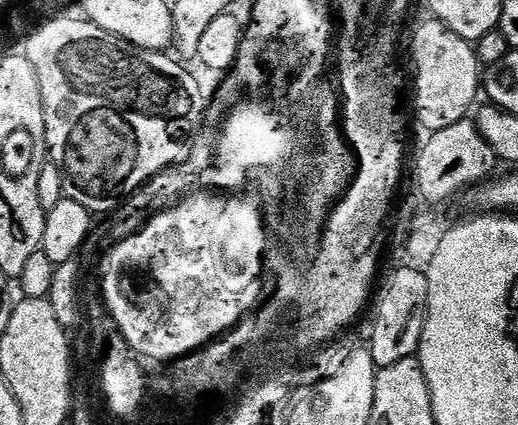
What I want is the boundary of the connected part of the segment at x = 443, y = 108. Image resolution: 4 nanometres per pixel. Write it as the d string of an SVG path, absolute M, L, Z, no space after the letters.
M432 21L423 23L411 39L411 59L415 62L413 71L413 107L427 119L436 119L439 127L448 127L468 118L471 106L476 106L475 98L481 95L481 64L475 56L474 46L457 33L453 33L444 23Z

